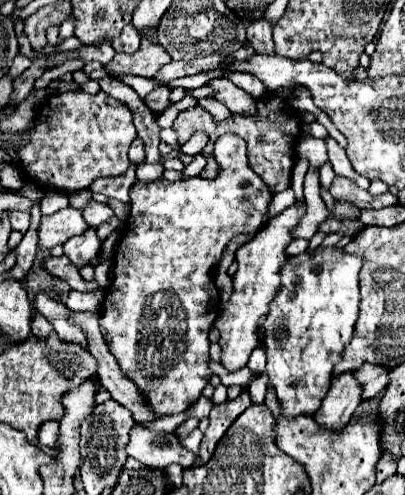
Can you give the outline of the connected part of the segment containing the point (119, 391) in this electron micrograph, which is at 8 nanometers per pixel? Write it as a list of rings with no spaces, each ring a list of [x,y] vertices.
[[[73,313],[73,321],[75,321],[75,323],[81,323],[85,335],[87,335],[87,339],[89,339],[89,351],[91,351],[91,355],[93,355],[93,357],[97,359],[97,363],[99,363],[99,371],[97,371],[99,381],[101,381],[101,385],[111,393],[111,397],[113,397],[115,401],[123,403],[123,405],[133,413],[133,419],[135,419],[135,421],[139,421],[139,423],[153,423],[153,421],[157,421],[159,417],[157,417],[155,409],[151,407],[151,403],[145,399],[143,391],[125,375],[125,371],[119,367],[117,359],[109,353],[109,347],[107,347],[103,335],[99,333],[99,313]]]

